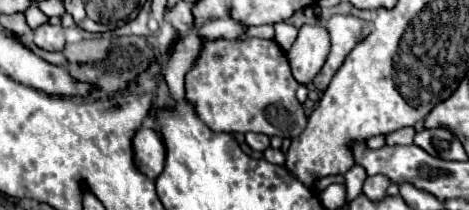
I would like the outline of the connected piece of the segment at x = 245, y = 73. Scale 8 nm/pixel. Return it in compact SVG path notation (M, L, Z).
M219 38L219 40L203 42L199 58L185 74L185 98L195 108L195 114L211 130L229 132L229 134L259 132L259 134L279 136L279 138L299 136L307 124L307 118L303 114L303 106L295 98L297 86L299 84L291 74L287 54L279 50L279 44L275 40L261 40L261 38L247 38L247 40Z

